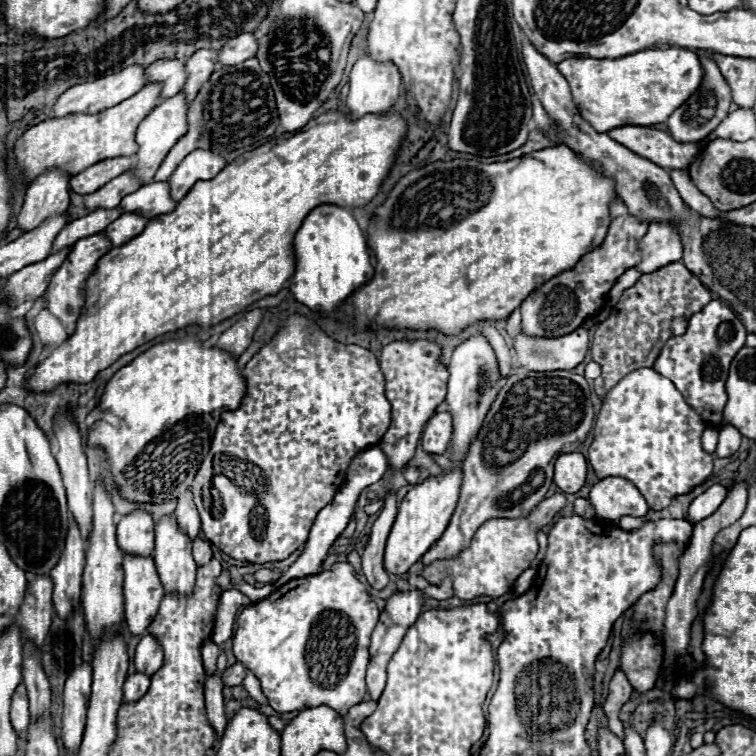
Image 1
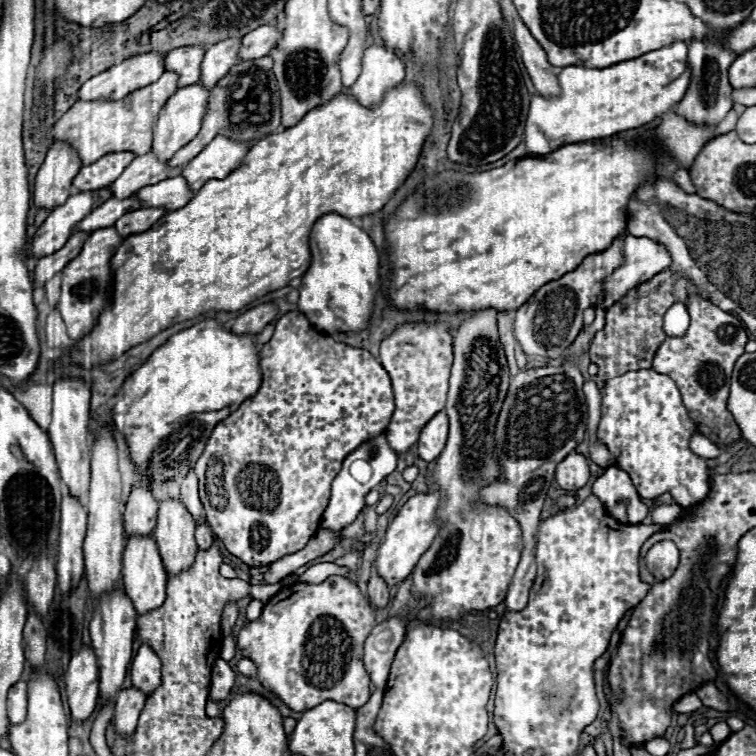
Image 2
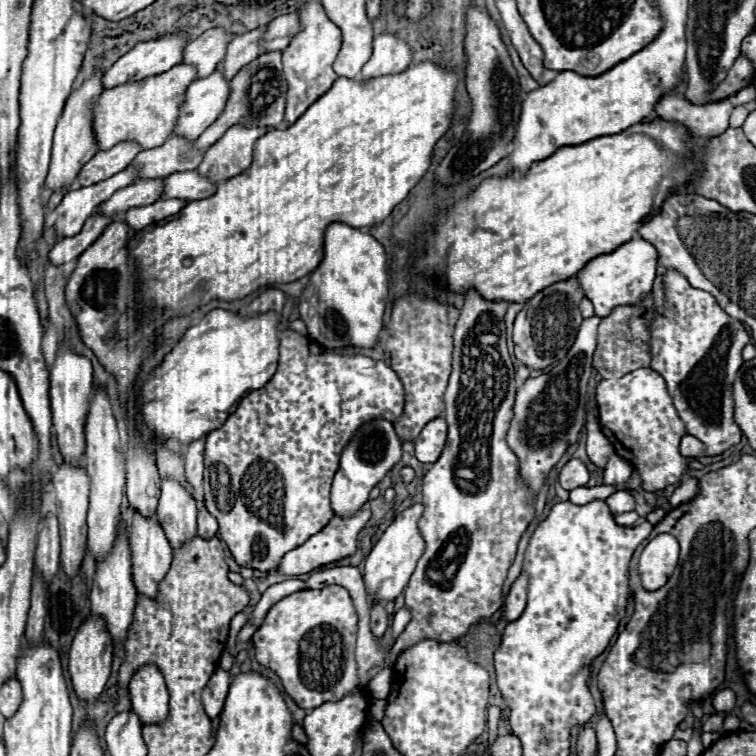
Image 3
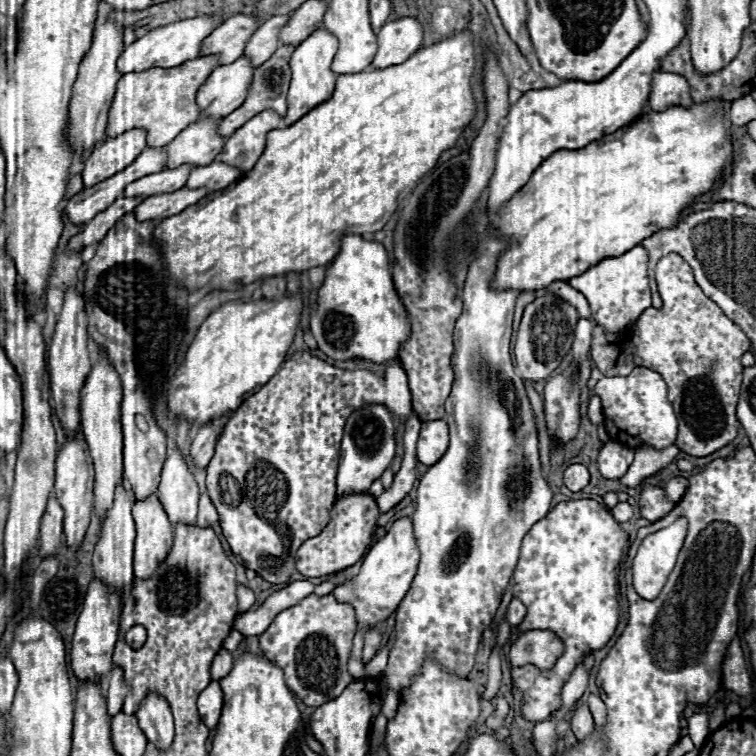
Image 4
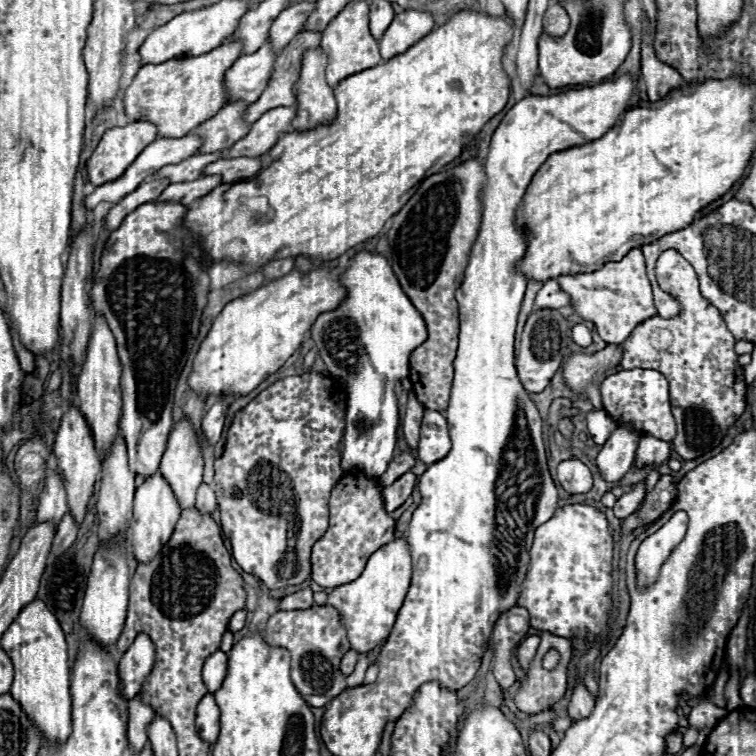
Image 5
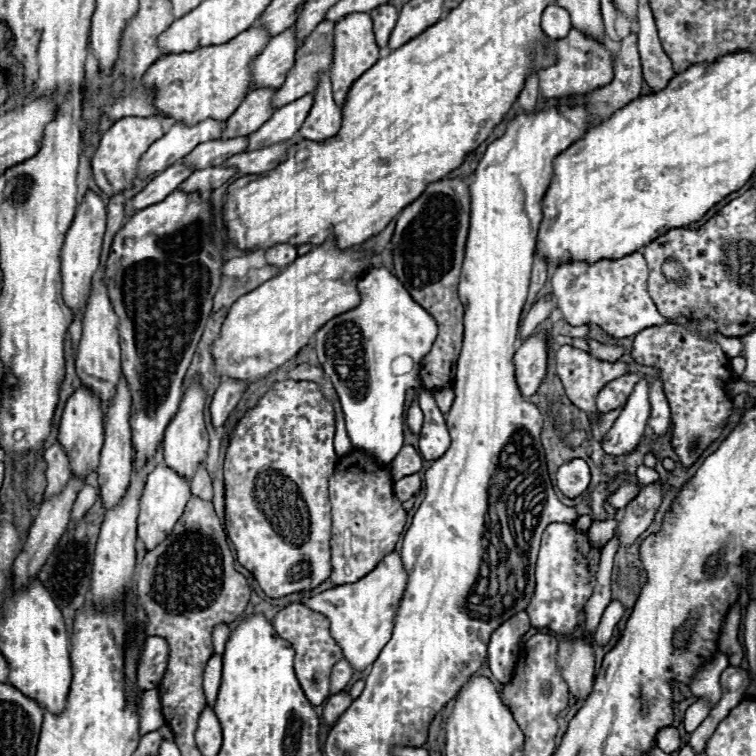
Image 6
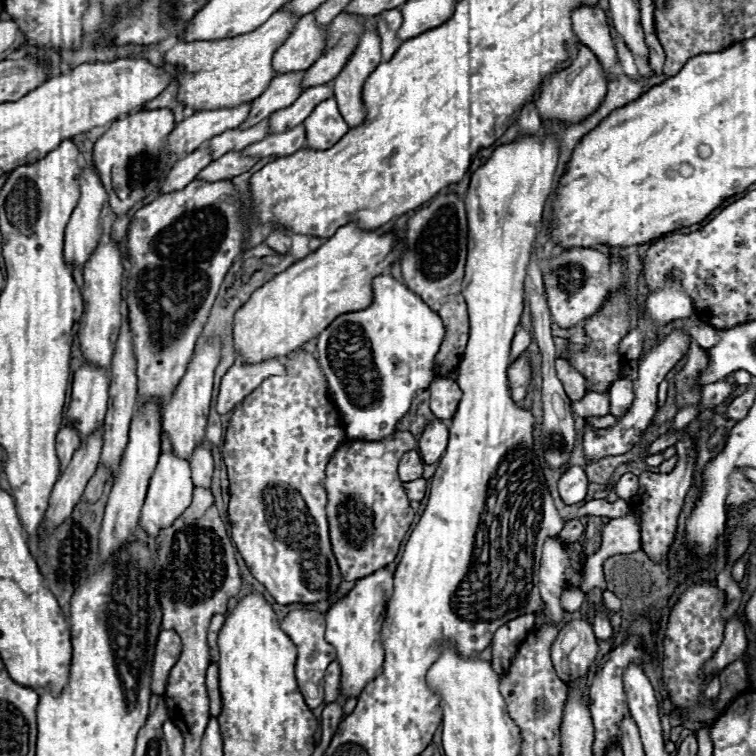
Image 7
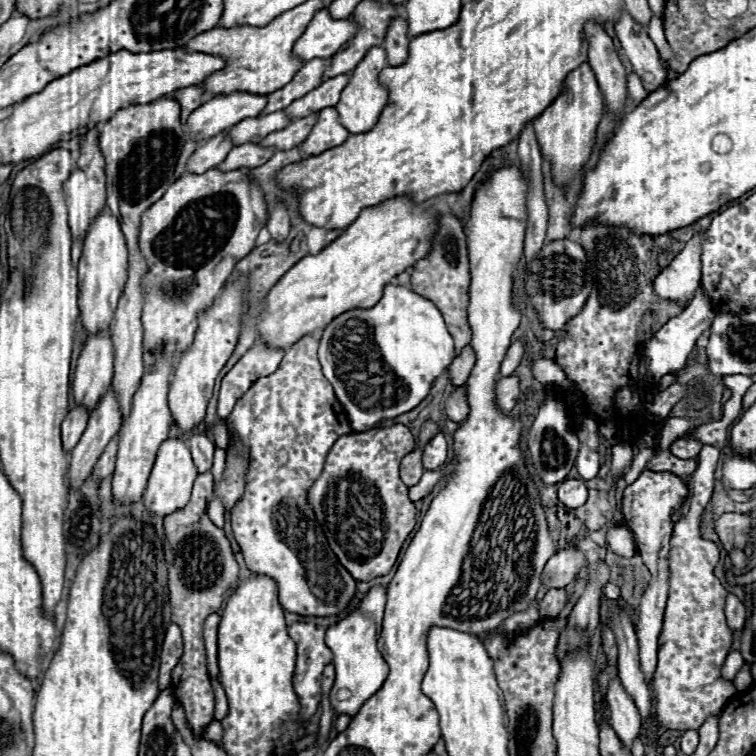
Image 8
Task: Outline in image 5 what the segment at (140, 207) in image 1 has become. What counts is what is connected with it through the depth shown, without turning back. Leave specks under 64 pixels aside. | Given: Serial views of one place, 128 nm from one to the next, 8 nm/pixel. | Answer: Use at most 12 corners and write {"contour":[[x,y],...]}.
{"contour":[[220,158],[202,174],[240,182],[260,170],[260,158]]}

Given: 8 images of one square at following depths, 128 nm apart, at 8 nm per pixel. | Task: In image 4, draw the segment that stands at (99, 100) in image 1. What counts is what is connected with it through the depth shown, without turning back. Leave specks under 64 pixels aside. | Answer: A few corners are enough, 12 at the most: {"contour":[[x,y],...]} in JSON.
{"contour":[[198,16],[126,46],[120,74],[174,68],[198,58],[222,20]]}

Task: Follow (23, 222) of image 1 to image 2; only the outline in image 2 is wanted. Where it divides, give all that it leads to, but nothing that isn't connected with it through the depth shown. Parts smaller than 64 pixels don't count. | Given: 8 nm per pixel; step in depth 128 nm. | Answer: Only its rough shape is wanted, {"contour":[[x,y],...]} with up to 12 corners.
{"contour":[[62,142],[50,146],[36,174],[36,208],[70,198],[80,158]]}

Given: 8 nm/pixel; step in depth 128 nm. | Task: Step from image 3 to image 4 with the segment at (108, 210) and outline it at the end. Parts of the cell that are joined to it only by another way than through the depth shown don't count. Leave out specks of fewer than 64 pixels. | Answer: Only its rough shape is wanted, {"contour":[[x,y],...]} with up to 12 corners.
{"contour":[[190,166],[148,174],[124,188],[124,198],[150,198],[182,188]]}

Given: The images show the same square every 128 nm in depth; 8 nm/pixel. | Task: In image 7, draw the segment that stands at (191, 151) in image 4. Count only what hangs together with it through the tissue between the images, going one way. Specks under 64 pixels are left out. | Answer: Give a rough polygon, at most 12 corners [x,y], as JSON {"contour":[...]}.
{"contour":[[304,72],[274,76],[238,128],[290,106]]}

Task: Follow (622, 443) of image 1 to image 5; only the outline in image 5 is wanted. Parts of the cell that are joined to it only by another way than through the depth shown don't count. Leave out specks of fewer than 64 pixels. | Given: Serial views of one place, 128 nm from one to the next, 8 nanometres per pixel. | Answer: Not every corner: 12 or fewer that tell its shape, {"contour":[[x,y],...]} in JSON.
{"contour":[[620,370],[600,384],[618,424],[672,442],[668,382],[656,370]]}

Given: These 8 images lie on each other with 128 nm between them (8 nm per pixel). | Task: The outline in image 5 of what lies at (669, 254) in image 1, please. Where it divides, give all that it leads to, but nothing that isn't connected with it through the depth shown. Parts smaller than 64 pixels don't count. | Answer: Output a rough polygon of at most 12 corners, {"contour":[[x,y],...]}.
{"contour":[[640,248],[558,276],[600,338],[622,344],[656,314]]}

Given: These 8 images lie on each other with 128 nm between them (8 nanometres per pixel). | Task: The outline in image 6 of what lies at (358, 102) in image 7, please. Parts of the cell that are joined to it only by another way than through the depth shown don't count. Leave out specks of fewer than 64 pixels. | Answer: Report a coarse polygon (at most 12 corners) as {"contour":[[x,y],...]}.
{"contour":[[368,12],[336,22],[328,76],[338,106],[380,58]]}

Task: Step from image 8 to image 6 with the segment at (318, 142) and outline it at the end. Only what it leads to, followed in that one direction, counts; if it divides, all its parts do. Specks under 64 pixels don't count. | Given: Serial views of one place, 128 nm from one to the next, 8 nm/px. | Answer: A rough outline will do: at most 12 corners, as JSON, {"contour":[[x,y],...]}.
{"contour":[[318,74],[314,104],[300,128],[306,140],[340,130],[342,112],[326,74]]}

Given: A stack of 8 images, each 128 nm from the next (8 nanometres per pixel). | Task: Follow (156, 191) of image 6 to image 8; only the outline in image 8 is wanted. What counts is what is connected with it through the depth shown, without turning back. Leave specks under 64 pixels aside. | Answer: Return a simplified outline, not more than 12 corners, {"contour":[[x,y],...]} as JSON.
{"contour":[[226,132],[208,138],[188,158],[188,174],[204,174],[226,158]]}

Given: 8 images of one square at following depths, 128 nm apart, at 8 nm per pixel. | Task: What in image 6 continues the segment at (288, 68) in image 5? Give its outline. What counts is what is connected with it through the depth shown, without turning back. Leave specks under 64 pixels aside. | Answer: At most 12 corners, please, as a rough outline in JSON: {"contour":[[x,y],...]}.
{"contour":[[334,22],[302,40],[294,66],[272,96],[286,106],[314,90],[332,62]]}

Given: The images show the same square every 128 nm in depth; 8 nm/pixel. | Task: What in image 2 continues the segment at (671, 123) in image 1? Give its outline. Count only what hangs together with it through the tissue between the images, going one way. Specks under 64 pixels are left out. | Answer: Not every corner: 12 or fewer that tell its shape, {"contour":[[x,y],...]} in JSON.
{"contour":[[714,40],[690,42],[692,82],[676,114],[716,126],[734,106],[736,56]]}

